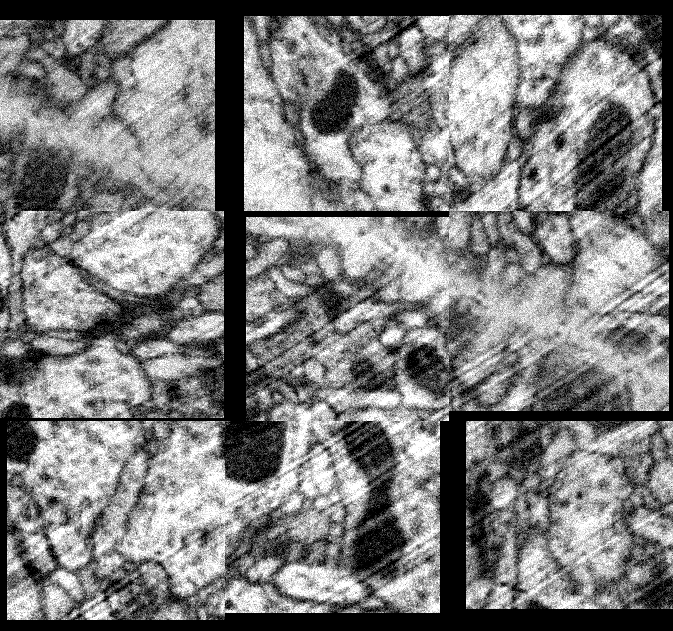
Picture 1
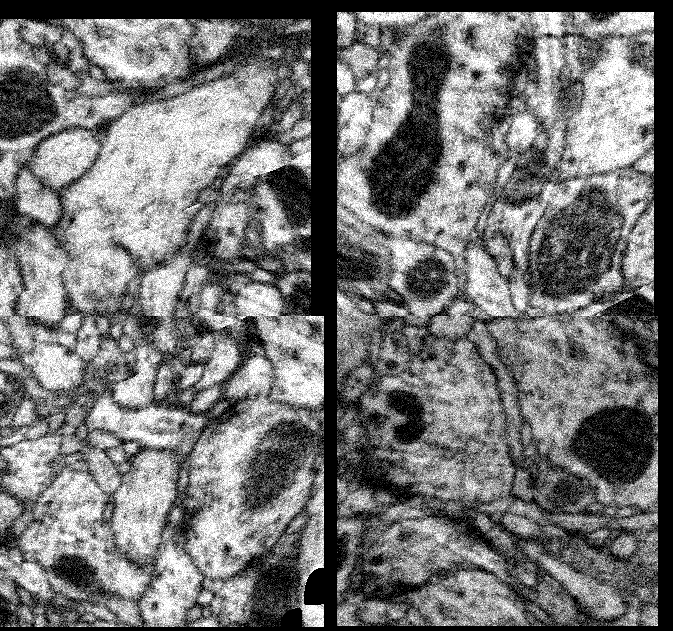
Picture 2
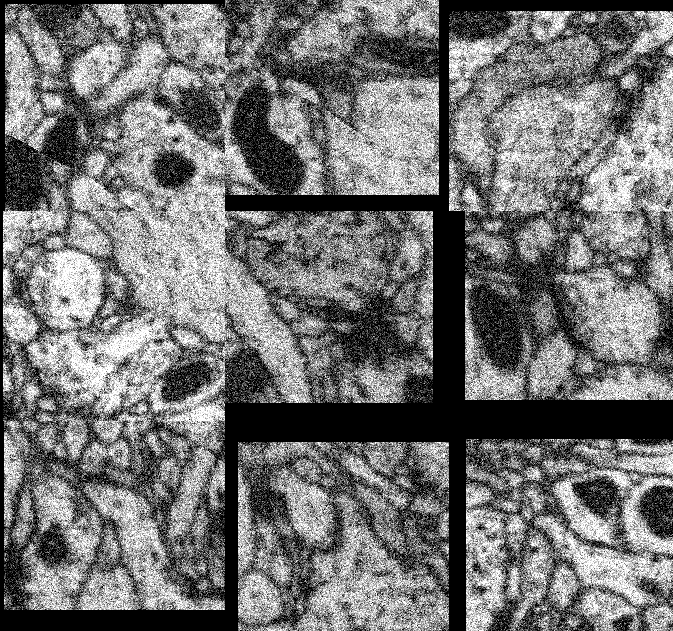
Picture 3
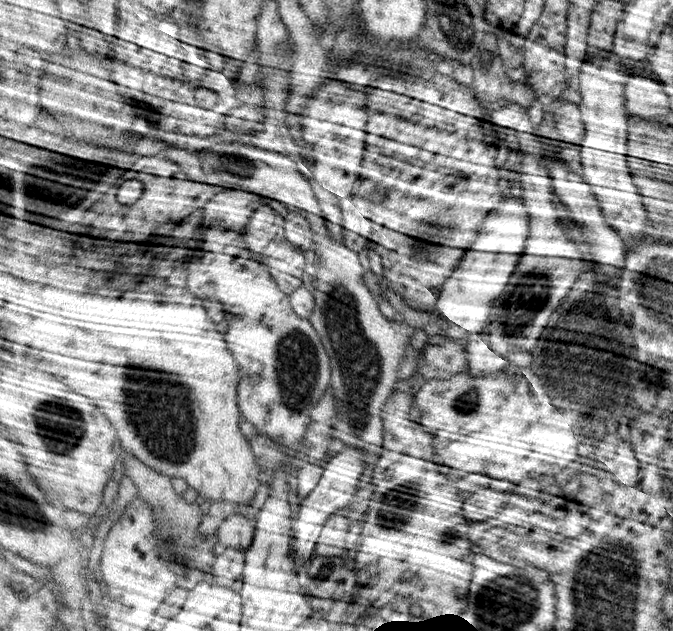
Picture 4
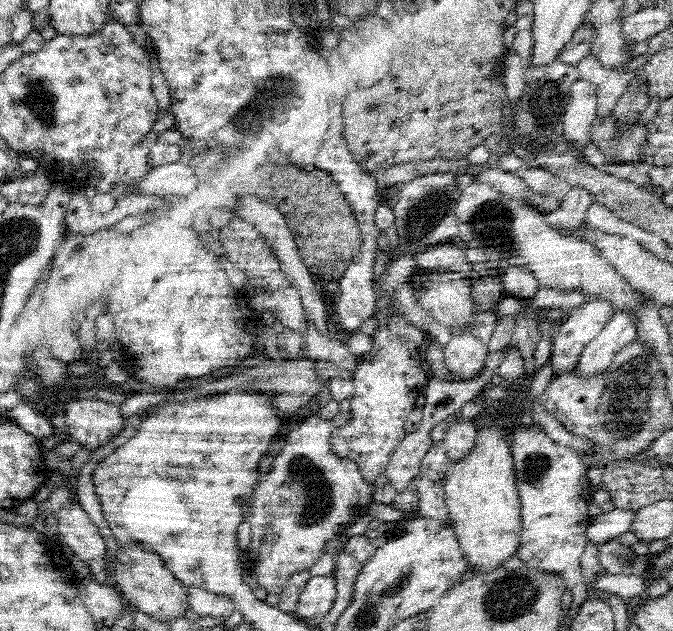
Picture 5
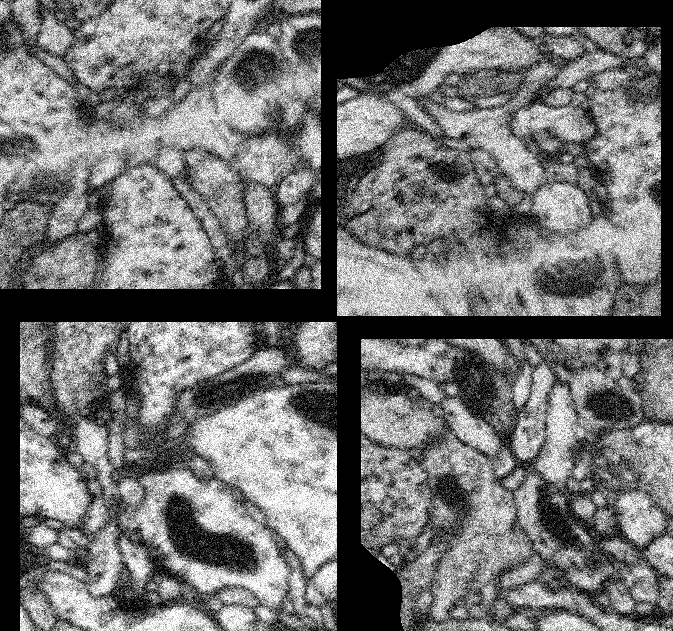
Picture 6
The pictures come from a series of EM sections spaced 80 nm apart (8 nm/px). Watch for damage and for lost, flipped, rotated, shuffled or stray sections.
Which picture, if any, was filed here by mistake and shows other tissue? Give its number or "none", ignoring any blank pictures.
4

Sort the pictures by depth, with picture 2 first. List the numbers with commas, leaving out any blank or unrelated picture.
2, 1, 5, 6, 3

